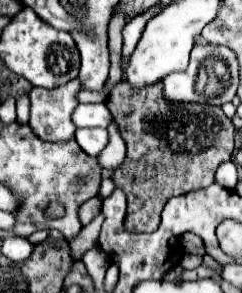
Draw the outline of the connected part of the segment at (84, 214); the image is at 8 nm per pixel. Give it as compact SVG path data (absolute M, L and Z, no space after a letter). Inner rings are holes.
M97 197L85 201L79 207L79 221L81 221L81 225L89 225L93 221L93 217L99 213L99 209L101 209L101 201Z

